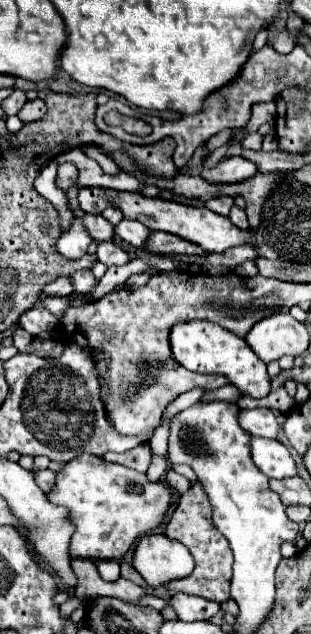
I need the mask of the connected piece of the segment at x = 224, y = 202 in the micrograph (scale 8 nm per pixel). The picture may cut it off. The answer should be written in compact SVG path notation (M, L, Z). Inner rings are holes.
M215 197L215 199L209 199L205 203L207 209L211 209L213 213L219 213L219 215L229 215L229 209L233 207L233 199L231 197Z

